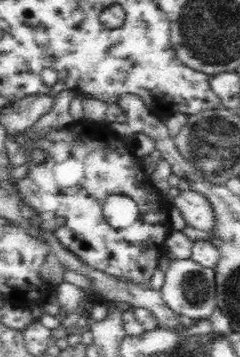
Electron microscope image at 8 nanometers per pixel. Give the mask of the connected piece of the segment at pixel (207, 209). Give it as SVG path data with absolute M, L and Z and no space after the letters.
M189 187L171 197L170 206L175 207L183 216L186 223L198 230L207 232L213 225L213 210L205 196Z

